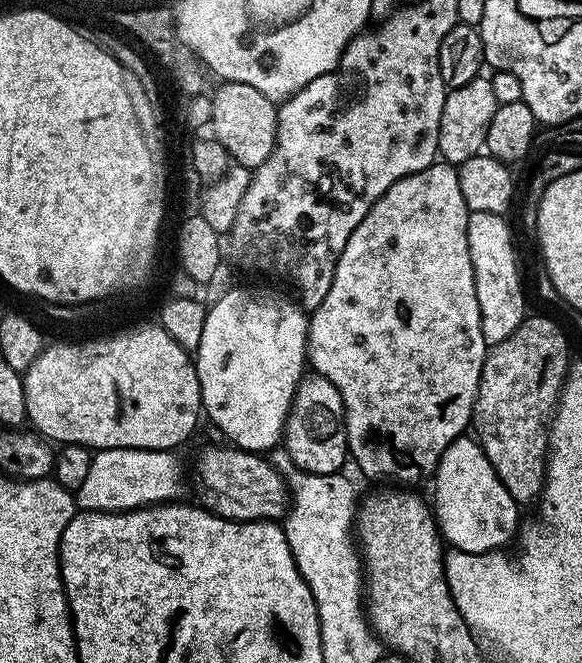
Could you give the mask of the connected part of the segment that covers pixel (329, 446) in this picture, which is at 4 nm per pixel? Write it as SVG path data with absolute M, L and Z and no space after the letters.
M305 375L296 387L292 409L284 427L282 446L302 470L314 474L341 471L348 455L348 431L344 425L344 403L338 390L325 376Z

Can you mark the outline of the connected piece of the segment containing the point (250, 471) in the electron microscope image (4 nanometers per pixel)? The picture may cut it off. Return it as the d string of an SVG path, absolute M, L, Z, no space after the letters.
M223 446L224 448L204 448L196 465L190 468L190 484L196 487L196 496L201 505L227 520L270 520L283 521L289 507L290 497L288 483L278 474L278 470L272 464L271 459L255 452L243 452L235 446Z

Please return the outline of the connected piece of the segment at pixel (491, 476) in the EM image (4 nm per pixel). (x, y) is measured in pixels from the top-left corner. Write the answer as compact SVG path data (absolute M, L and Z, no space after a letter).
M465 434L450 442L438 462L431 484L430 500L434 505L436 527L441 537L452 543L455 551L470 554L494 552L507 549L507 544L517 539L522 524L521 505L516 504L514 498L510 498L510 490L502 486L479 439Z

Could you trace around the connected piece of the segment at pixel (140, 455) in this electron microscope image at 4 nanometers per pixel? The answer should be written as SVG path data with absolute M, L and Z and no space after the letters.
M101 448L90 462L86 482L74 493L76 503L89 512L130 512L149 504L167 504L186 488L186 468L180 465L177 453L149 448Z

